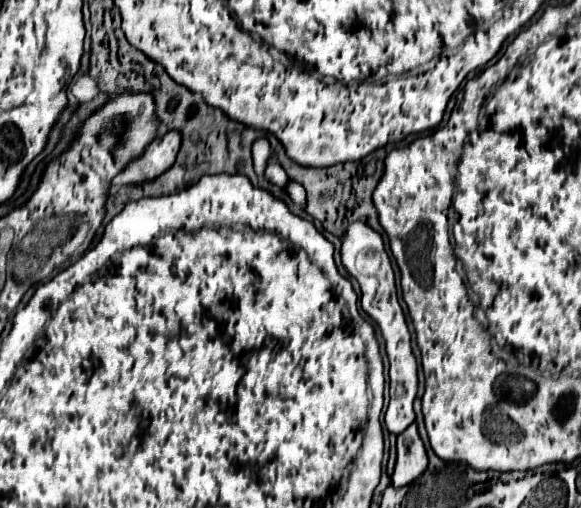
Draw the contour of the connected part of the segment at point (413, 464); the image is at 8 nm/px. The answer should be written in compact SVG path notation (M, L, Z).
M412 424L408 426L408 430L404 430L398 436L398 460L392 474L392 486L402 488L414 482L426 470L426 466L428 466L428 458L424 444L418 436L416 424Z

